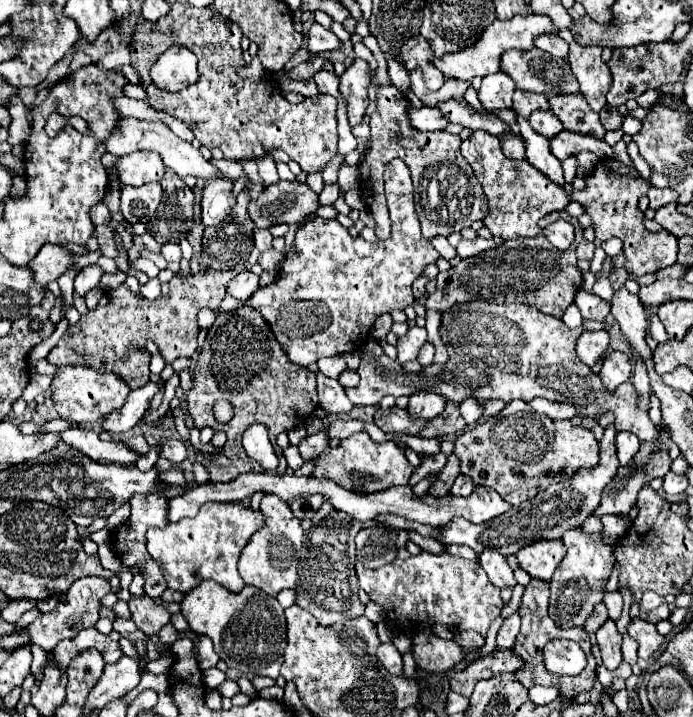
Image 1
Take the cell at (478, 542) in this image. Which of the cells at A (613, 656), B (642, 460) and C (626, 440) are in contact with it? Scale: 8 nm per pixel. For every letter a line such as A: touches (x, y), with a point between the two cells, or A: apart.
A: apart
B: touches (603, 489)
C: touches (616, 449)

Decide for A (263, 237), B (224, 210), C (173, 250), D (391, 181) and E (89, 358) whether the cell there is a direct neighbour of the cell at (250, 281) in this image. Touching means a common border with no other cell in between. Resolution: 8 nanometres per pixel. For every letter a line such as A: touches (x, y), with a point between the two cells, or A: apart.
A: apart
B: apart
C: apart
D: touches (250, 296)
E: touches (228, 284)

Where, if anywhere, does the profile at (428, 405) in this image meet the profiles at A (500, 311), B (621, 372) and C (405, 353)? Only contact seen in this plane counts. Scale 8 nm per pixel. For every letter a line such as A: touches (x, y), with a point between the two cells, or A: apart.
A: touches (430, 391)
B: apart
C: apart

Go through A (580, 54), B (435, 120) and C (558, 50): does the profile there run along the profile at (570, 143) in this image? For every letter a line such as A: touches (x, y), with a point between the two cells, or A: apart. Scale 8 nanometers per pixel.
A: apart
B: apart
C: apart

